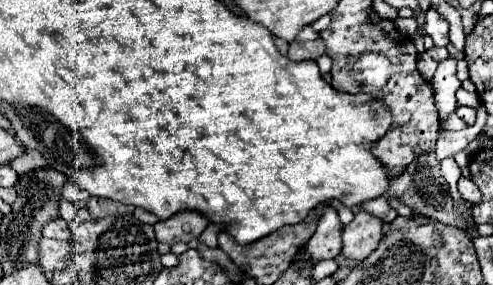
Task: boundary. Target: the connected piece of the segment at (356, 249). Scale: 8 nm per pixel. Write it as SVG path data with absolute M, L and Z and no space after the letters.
M359 210L353 222L347 224L343 230L343 254L357 262L365 260L383 238L381 226L381 218L375 218L373 214Z

